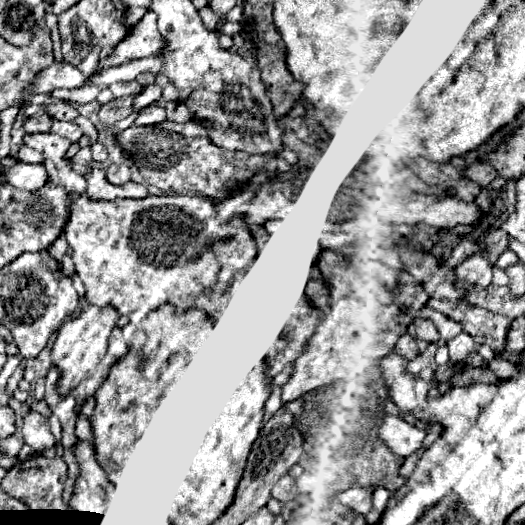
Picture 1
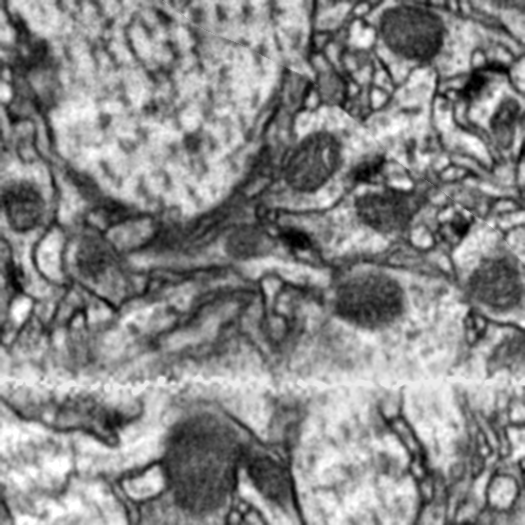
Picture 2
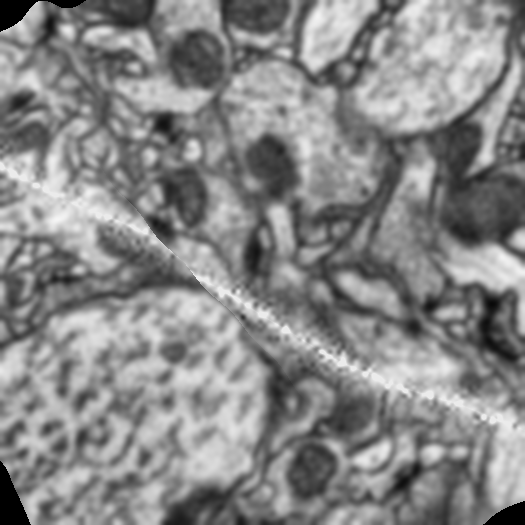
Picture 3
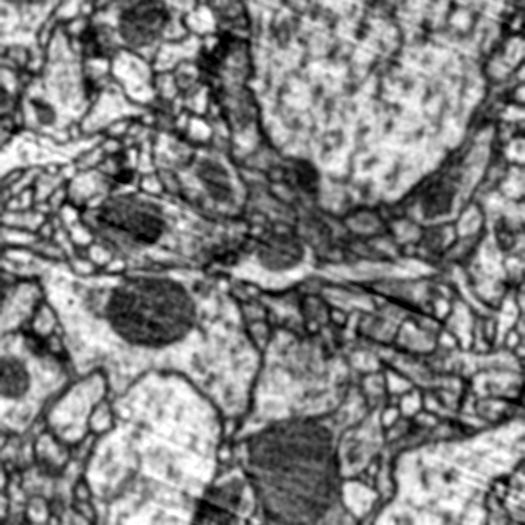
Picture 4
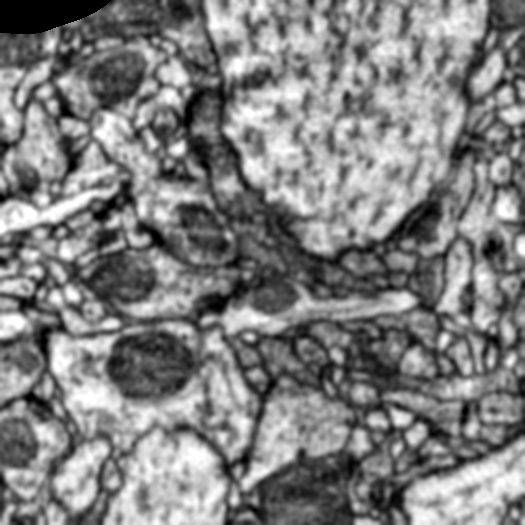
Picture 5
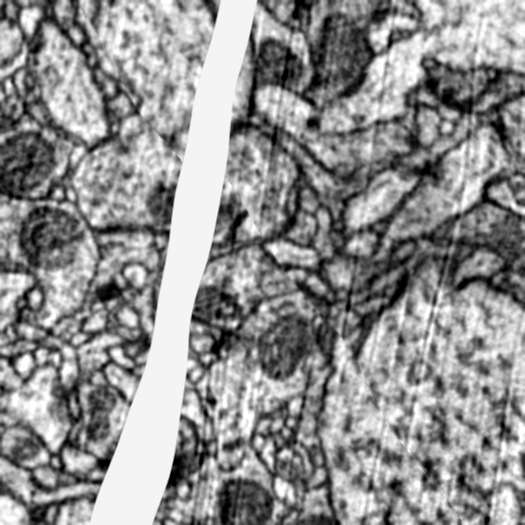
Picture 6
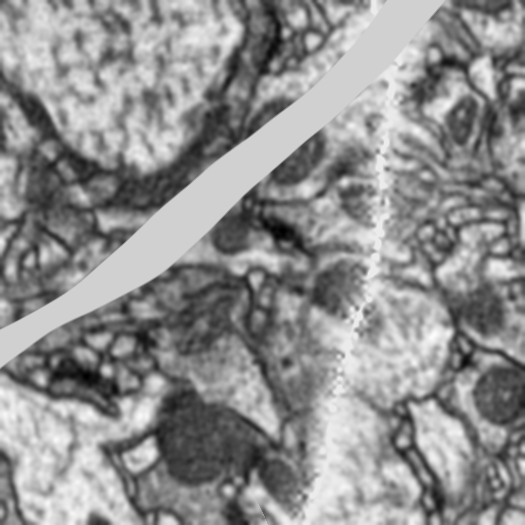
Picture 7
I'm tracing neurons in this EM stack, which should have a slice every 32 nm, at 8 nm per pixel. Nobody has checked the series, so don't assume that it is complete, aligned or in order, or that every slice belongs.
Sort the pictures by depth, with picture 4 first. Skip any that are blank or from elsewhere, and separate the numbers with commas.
4, 5, 1, 7, 2, 3, 6

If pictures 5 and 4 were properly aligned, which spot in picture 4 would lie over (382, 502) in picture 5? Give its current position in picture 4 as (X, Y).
(370, 468)

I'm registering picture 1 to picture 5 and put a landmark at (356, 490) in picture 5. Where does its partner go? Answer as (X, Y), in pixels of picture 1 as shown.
(396, 393)

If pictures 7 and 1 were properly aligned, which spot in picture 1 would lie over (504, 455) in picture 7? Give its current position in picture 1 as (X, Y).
(18, 356)

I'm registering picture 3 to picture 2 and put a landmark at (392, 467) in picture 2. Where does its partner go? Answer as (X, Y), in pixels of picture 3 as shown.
(396, 40)

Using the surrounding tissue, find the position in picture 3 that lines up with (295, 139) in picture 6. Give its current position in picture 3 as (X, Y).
(393, 192)

